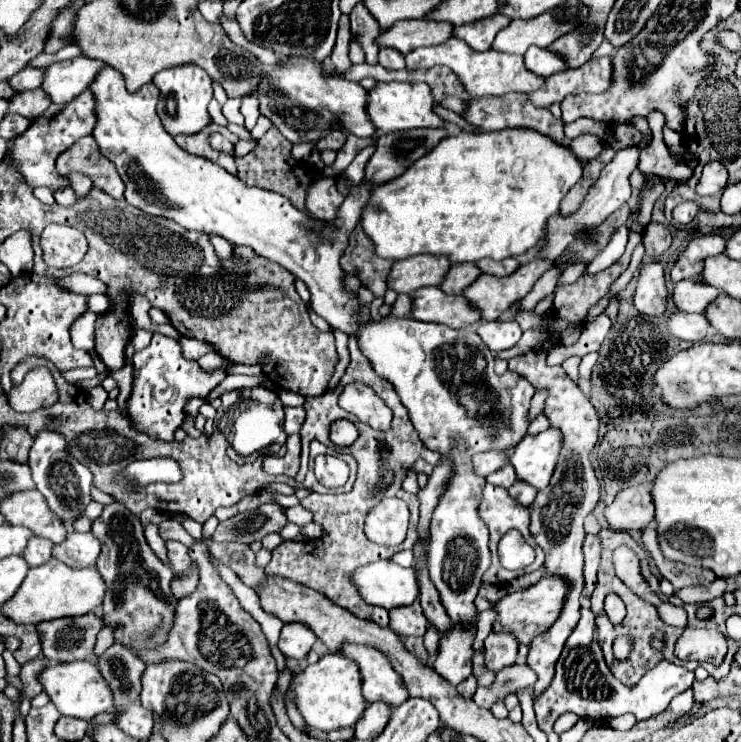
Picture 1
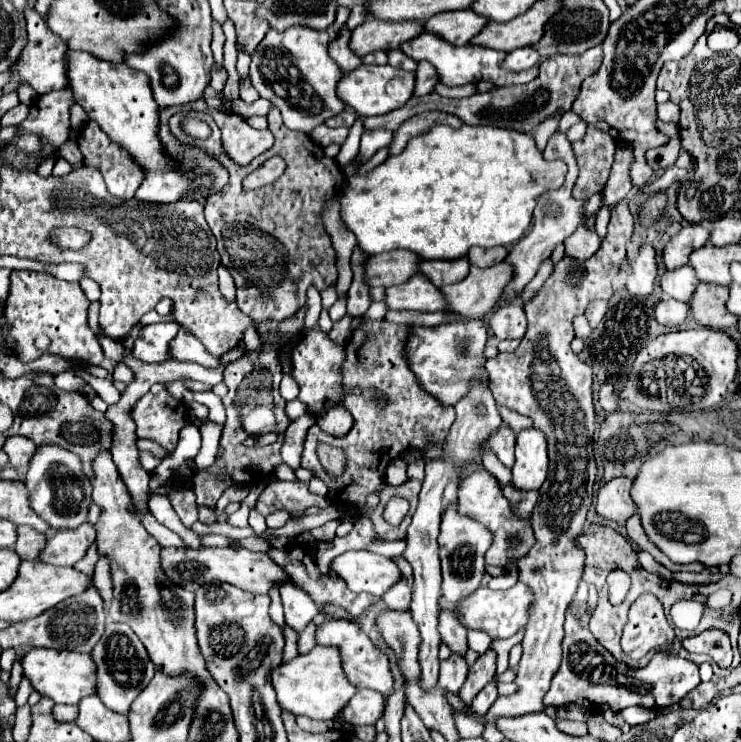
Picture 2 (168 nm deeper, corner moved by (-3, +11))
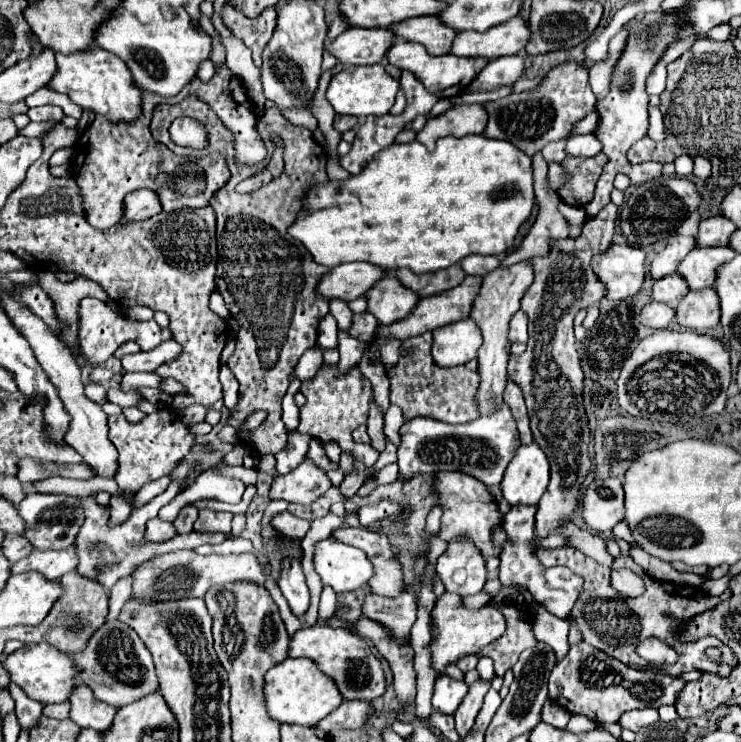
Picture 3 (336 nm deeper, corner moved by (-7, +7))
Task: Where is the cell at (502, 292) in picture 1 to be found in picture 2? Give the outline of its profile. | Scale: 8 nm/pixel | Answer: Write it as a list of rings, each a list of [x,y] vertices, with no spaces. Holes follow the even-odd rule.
[[[499,263],[487,269],[473,265],[463,281],[445,285],[441,291],[445,293],[451,311],[459,311],[469,319],[477,319],[499,301],[505,287],[513,279],[513,273],[515,269],[509,263]]]

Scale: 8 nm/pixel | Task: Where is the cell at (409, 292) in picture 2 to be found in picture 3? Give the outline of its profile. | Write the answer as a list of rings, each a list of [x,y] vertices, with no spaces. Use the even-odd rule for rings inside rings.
[[[391,275],[379,279],[365,293],[365,299],[367,299],[367,311],[377,317],[379,325],[389,325],[391,321],[399,321],[399,317],[411,313],[419,297],[403,289],[403,285],[399,285],[399,281]]]

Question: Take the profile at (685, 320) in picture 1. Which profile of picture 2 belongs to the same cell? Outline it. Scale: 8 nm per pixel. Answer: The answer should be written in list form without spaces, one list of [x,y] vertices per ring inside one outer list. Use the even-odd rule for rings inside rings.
[[[663,299],[657,303],[655,307],[655,319],[659,321],[659,325],[663,327],[681,327],[691,315],[691,305],[683,303],[683,301],[675,301],[675,299]]]

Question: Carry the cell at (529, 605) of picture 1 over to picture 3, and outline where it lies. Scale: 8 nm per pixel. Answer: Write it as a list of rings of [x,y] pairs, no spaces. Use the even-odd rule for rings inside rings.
[[[443,593],[439,601],[435,603],[435,609],[431,611],[431,667],[435,669],[437,677],[445,673],[449,663],[457,663],[461,657],[479,653],[485,645],[495,641],[495,637],[501,637],[505,629],[503,615],[495,607],[481,607],[481,609],[469,609],[461,603],[461,597],[455,593]]]

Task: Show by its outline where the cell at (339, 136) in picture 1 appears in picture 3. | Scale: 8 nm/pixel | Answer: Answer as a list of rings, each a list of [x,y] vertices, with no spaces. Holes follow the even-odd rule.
[[[335,115],[333,127],[335,127],[339,133],[345,133],[345,131],[353,129],[355,125],[357,125],[357,119],[355,119],[355,117],[339,117],[339,115]]]

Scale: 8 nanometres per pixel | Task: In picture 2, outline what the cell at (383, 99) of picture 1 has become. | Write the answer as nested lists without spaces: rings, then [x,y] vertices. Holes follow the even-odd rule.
[[[361,65],[359,69],[347,73],[343,81],[339,81],[339,97],[343,97],[343,101],[347,101],[347,105],[359,117],[385,115],[391,109],[399,109],[413,97],[413,91],[415,91],[415,73],[407,73],[391,65]]]

